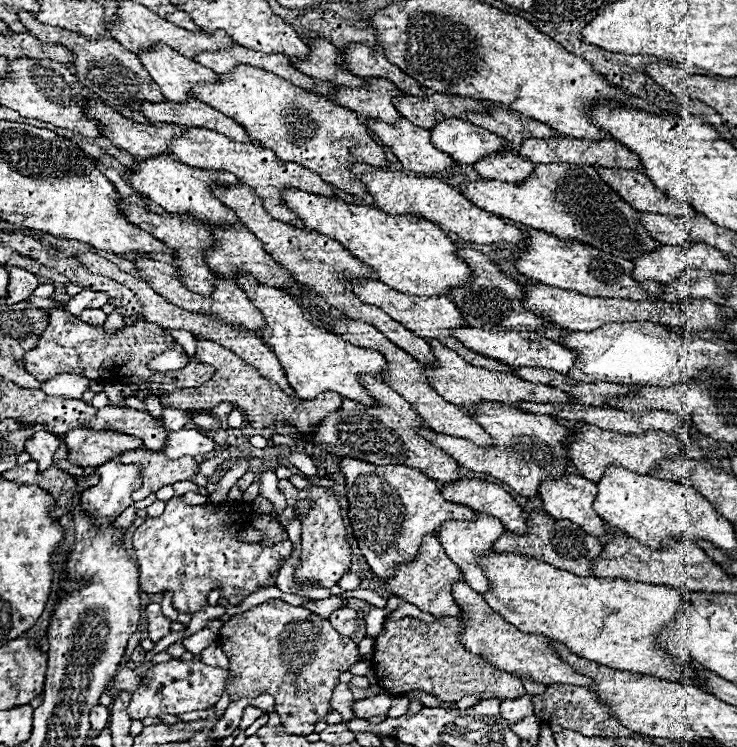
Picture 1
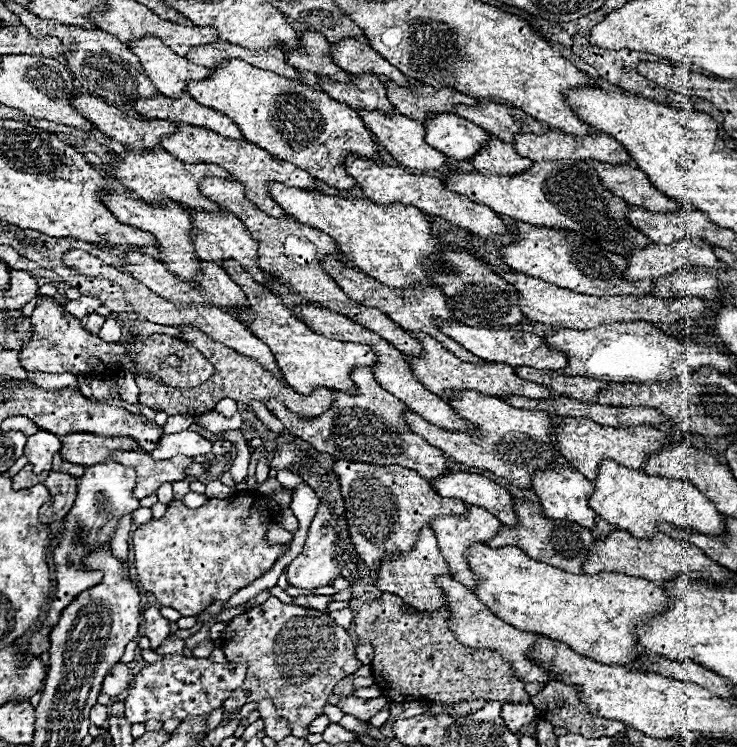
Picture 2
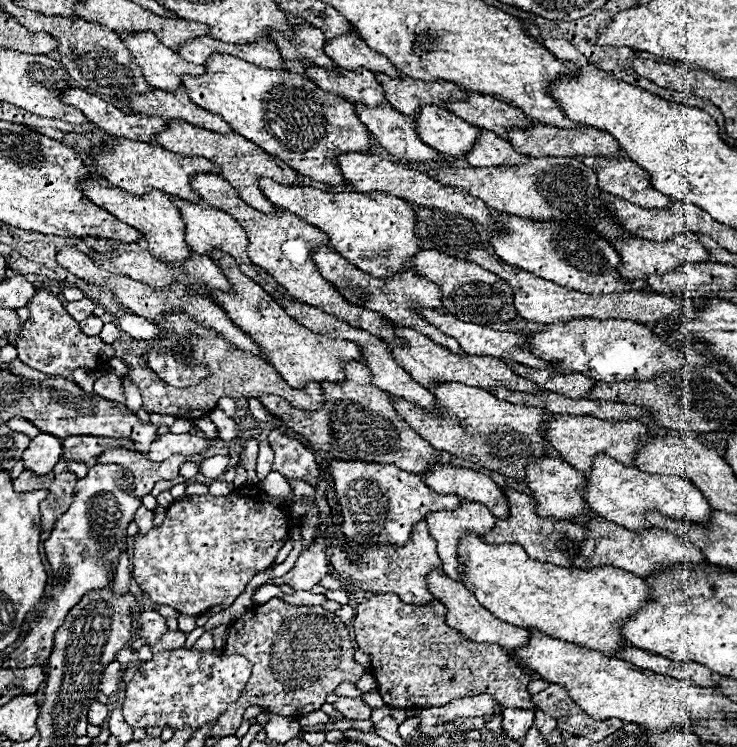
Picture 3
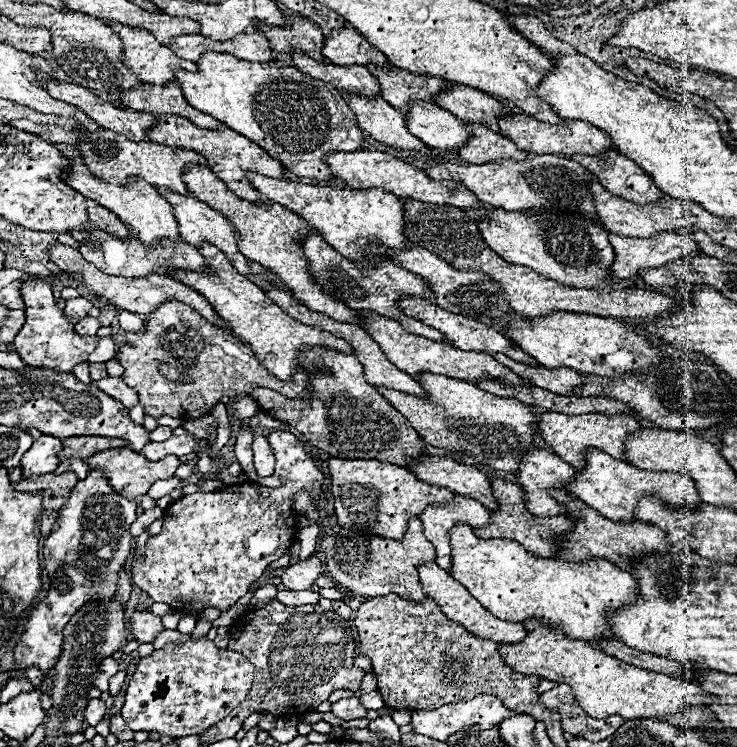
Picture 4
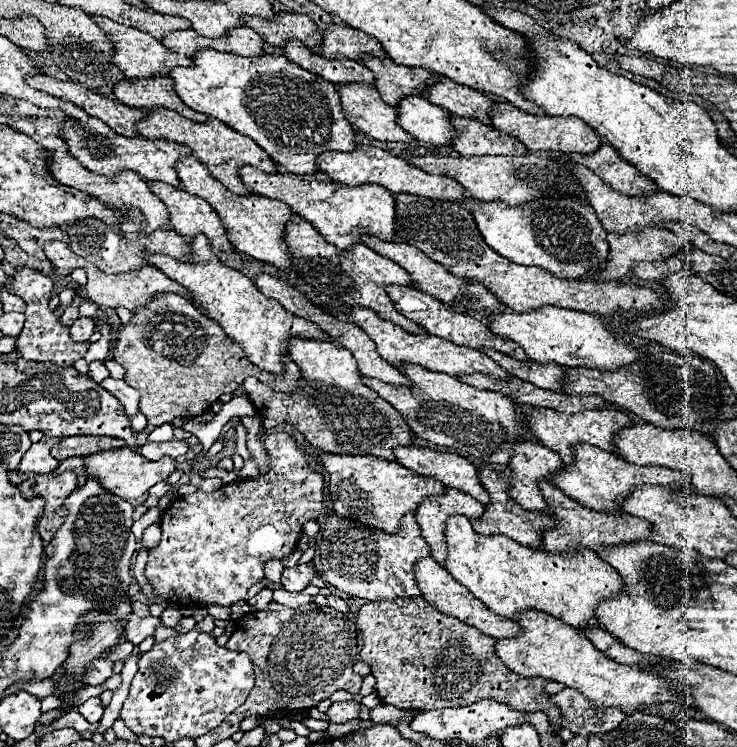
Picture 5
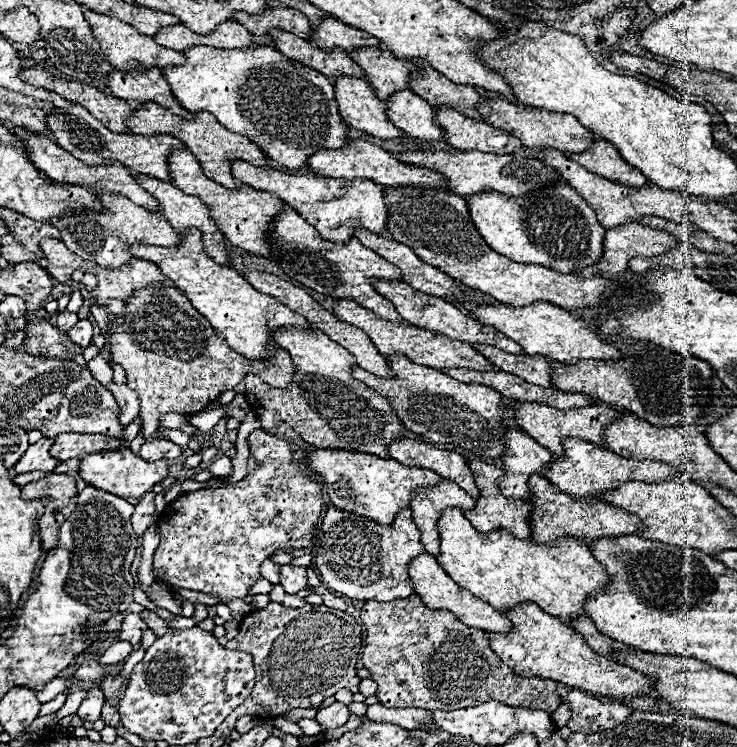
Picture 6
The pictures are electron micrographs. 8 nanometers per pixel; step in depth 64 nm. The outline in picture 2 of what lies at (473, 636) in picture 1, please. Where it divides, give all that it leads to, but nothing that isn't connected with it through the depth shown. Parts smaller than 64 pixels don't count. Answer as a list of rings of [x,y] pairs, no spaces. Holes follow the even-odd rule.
[[[438,576],[438,578],[434,578],[434,580],[436,580],[436,586],[444,592],[446,604],[450,606],[450,612],[452,612],[448,624],[452,626],[456,638],[458,638],[462,644],[474,646],[474,648],[492,648],[492,650],[500,652],[500,656],[512,664],[512,668],[516,670],[516,674],[518,674],[524,682],[550,682],[550,680],[552,680],[552,676],[550,676],[548,672],[544,672],[544,670],[542,670],[540,666],[536,666],[534,662],[528,662],[528,658],[526,658],[526,650],[528,650],[528,648],[534,644],[534,640],[536,640],[536,634],[534,634],[534,632],[524,632],[524,630],[518,630],[518,628],[514,628],[514,626],[502,622],[500,618],[496,618],[496,616],[478,600],[478,596],[476,596],[470,588],[458,584],[458,582],[452,580],[450,576]]]

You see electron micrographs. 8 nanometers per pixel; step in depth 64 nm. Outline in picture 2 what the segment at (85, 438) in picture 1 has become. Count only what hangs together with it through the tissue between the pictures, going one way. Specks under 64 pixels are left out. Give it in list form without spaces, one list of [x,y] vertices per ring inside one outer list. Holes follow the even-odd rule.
[[[68,434],[62,436],[62,458],[74,464],[92,466],[104,462],[110,452],[114,450],[138,450],[138,444],[124,436],[124,438],[106,438],[96,434]]]

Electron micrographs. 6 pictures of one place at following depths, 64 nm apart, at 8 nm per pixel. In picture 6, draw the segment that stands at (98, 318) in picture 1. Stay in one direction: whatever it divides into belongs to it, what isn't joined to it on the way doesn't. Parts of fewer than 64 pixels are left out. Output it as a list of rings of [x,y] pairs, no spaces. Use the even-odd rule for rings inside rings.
[[[80,320],[76,326],[72,326],[68,330],[68,336],[70,336],[70,340],[74,344],[78,344],[82,348],[90,346],[90,340],[92,340],[92,324],[90,324],[90,320]]]

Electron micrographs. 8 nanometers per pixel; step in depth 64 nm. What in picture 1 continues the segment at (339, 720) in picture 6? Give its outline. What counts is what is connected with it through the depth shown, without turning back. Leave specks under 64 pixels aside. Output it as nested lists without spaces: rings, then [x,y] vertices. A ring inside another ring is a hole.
[[[378,694],[378,696],[372,696],[372,698],[352,702],[352,712],[358,718],[388,714],[388,708],[390,708],[390,696],[386,696],[386,694]]]

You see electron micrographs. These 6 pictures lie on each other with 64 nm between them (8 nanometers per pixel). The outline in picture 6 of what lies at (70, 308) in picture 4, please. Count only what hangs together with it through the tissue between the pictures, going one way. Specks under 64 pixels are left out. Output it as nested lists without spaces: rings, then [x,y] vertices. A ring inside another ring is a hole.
[[[60,312],[58,318],[56,318],[56,328],[68,332],[76,322],[78,322],[78,316],[76,314],[72,314],[72,312]]]

